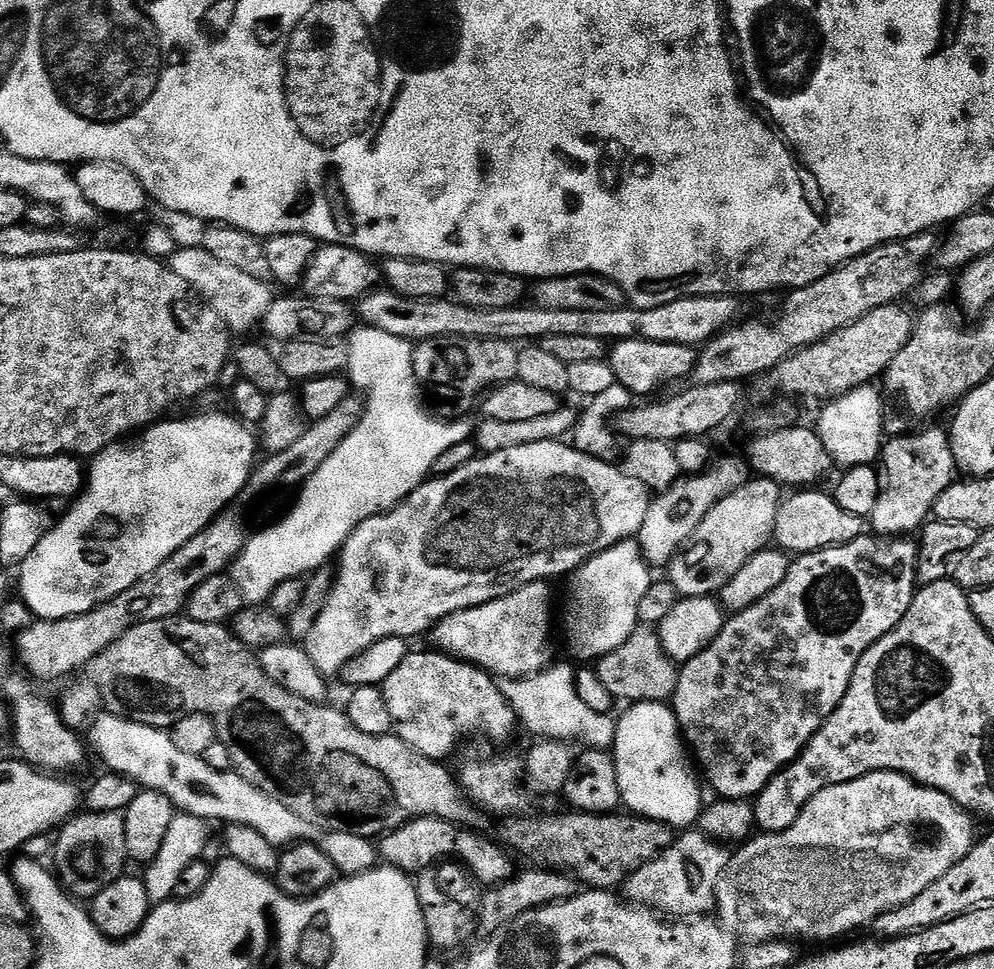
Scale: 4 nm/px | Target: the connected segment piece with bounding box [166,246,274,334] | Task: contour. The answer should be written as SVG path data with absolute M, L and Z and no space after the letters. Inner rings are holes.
M199 246L177 247L166 263L174 270L174 274L178 274L178 278L182 278L182 282L191 286L203 303L214 309L218 318L222 318L222 322L228 327L229 333L248 332L251 328L261 327L264 314L274 299L274 293L268 289L269 285L265 281L214 258L214 254L206 254L206 250Z

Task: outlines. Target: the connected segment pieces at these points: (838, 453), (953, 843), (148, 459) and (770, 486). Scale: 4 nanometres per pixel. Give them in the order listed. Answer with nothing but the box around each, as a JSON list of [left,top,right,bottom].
[[814,384,886,470],[715,772,978,942],[18,412,258,620],[666,478,782,597]]

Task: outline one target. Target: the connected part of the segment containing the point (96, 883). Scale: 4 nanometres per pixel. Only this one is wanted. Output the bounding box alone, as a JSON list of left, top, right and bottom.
[54,811,128,898]

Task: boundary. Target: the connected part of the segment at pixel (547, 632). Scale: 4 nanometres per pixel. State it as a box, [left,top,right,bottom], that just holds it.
[430,580,552,679]

